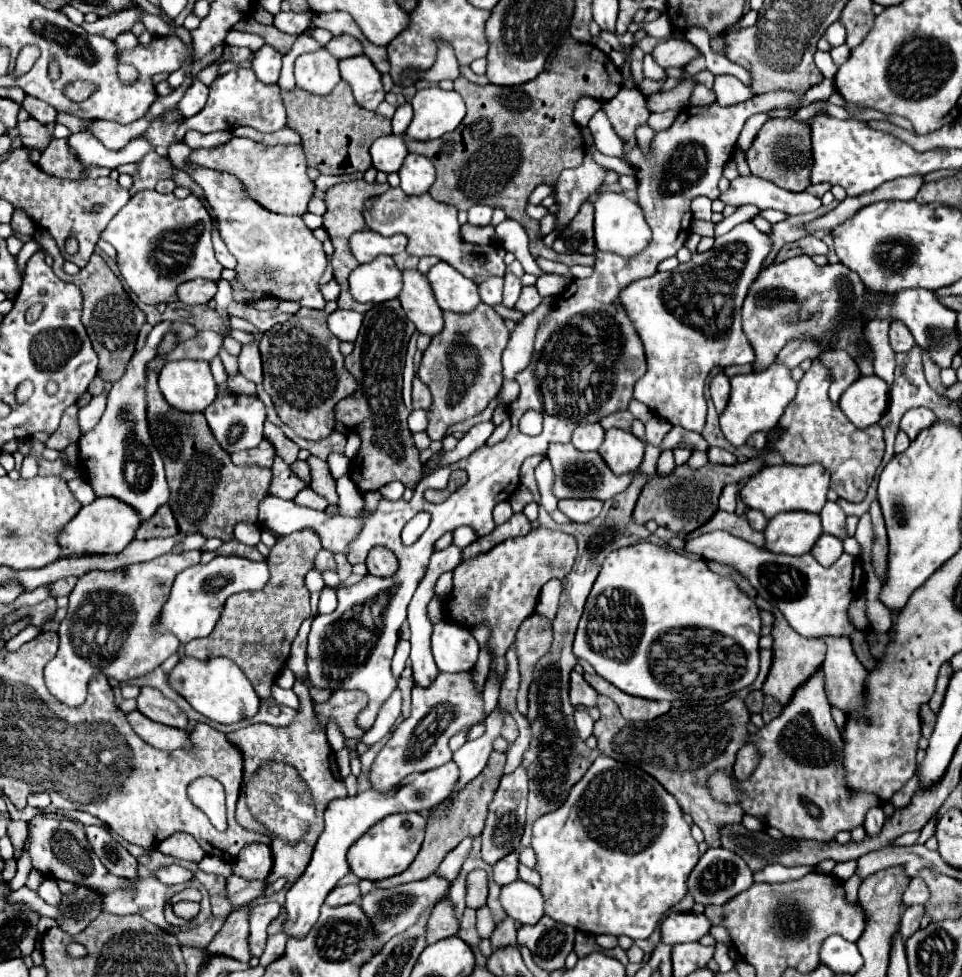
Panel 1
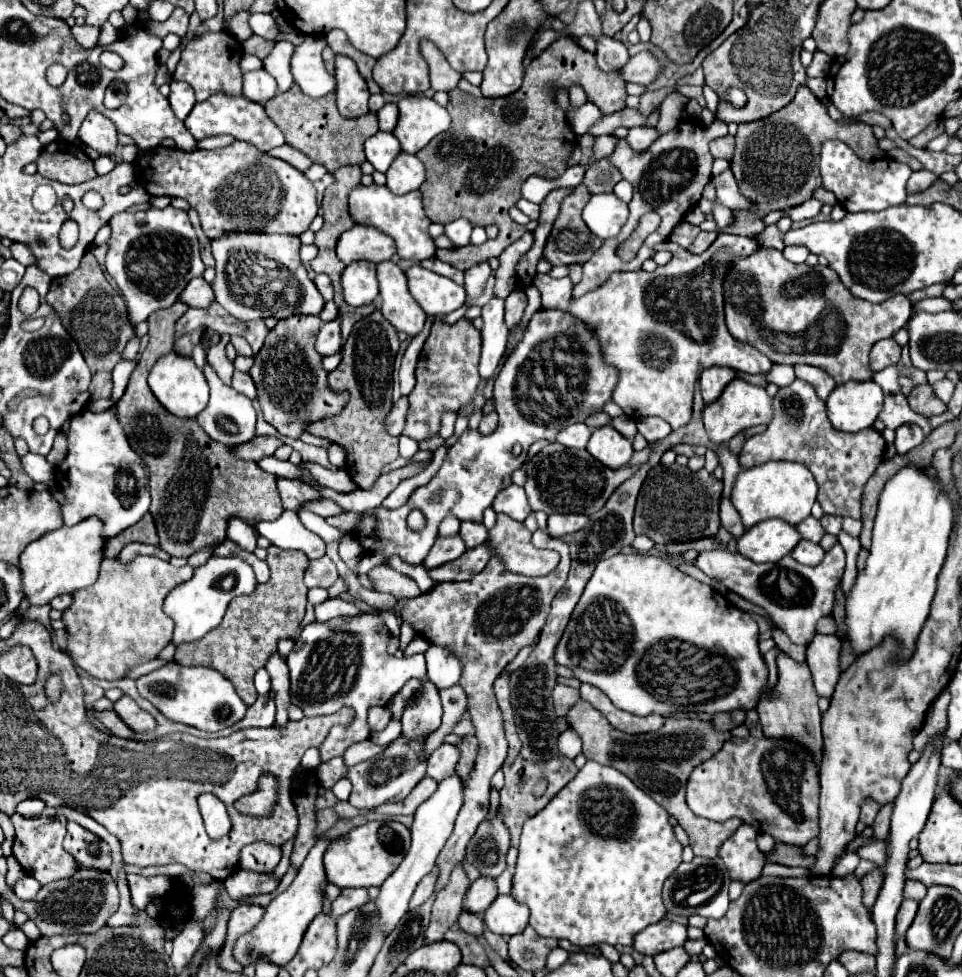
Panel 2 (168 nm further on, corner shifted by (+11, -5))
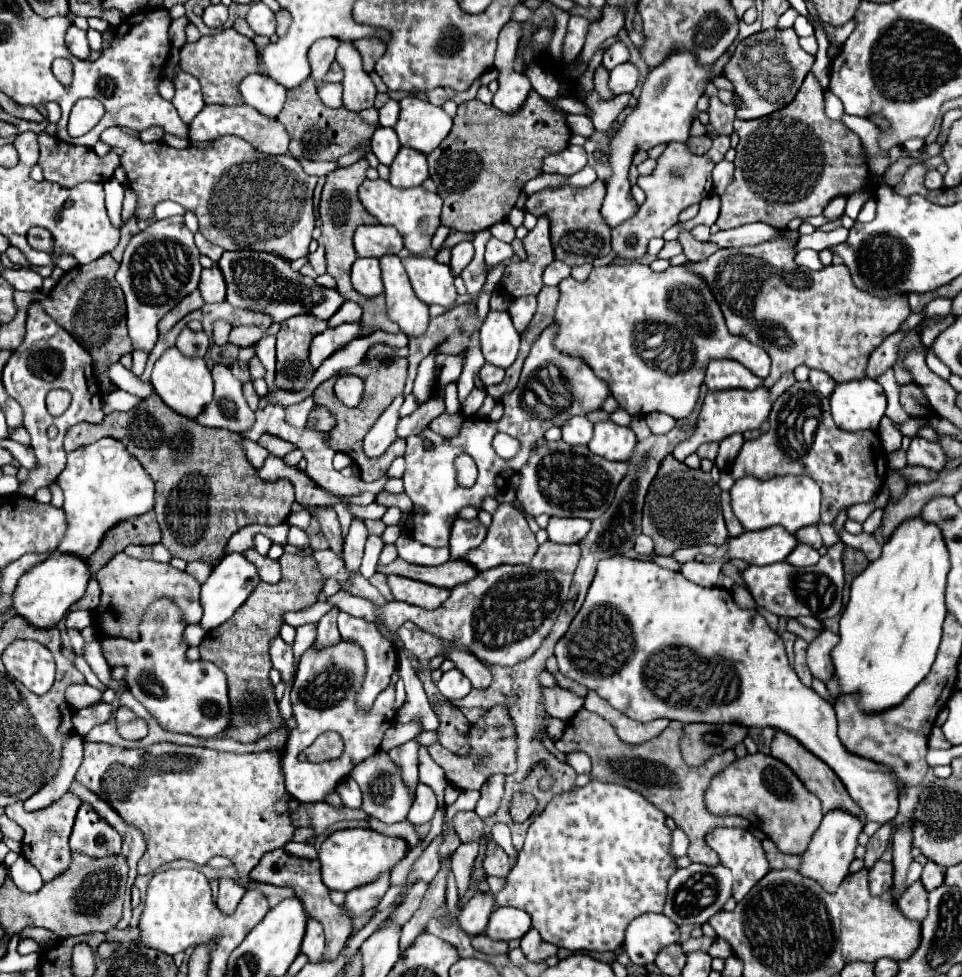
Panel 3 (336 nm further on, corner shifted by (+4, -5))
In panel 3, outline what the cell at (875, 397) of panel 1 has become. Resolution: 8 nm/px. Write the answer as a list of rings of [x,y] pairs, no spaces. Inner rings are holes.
[[[867,376],[837,384],[829,402],[835,424],[849,432],[875,430],[887,408],[883,388]]]

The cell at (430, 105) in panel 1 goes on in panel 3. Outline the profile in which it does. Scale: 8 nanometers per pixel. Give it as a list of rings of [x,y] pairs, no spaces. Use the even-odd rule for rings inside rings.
[[[407,96],[399,104],[401,114],[395,124],[395,132],[401,146],[409,146],[423,154],[429,154],[451,132],[453,120],[443,112],[443,108],[419,100],[417,96]]]

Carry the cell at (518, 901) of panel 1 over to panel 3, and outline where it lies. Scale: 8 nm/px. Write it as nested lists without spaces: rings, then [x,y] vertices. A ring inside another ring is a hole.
[[[497,908],[487,924],[485,934],[493,940],[515,940],[523,938],[523,934],[531,928],[531,918],[527,912],[517,908]]]

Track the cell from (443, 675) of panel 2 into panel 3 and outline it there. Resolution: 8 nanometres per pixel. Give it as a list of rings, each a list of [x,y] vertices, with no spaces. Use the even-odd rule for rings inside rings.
[[[449,670],[441,676],[441,680],[437,682],[439,692],[445,696],[445,700],[453,702],[459,698],[465,698],[471,692],[471,682],[467,676],[461,674],[461,670]]]

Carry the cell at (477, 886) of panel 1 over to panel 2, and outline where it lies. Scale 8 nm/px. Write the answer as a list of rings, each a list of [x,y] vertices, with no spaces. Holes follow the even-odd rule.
[[[462,910],[462,912],[460,912],[458,924],[460,924],[462,930],[466,930],[466,932],[472,934],[472,936],[482,934],[482,928],[484,928],[484,926],[482,926],[482,918],[476,916],[476,914],[468,914],[468,910]]]

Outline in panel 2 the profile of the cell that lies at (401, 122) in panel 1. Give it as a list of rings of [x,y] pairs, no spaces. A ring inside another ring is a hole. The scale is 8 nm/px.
[[[386,104],[382,110],[378,110],[378,120],[380,120],[380,130],[382,132],[392,132],[398,122],[398,106],[396,104]]]

